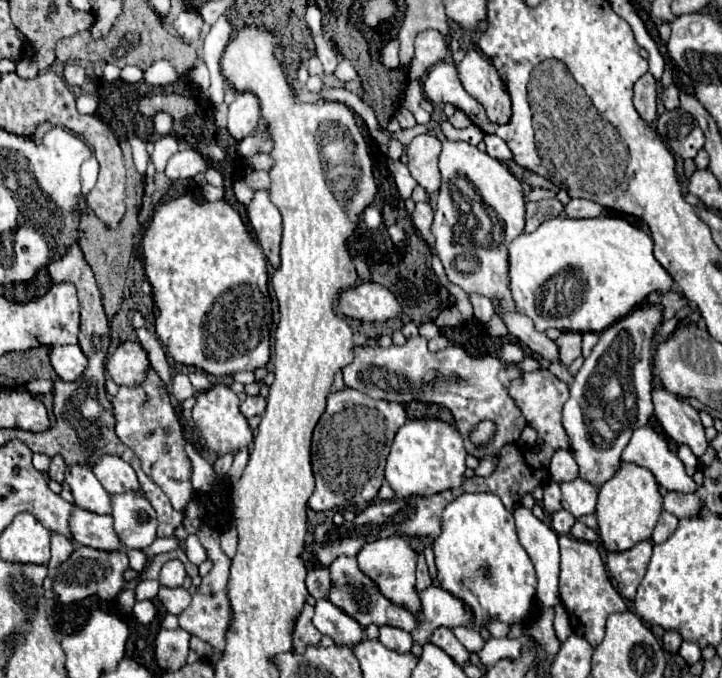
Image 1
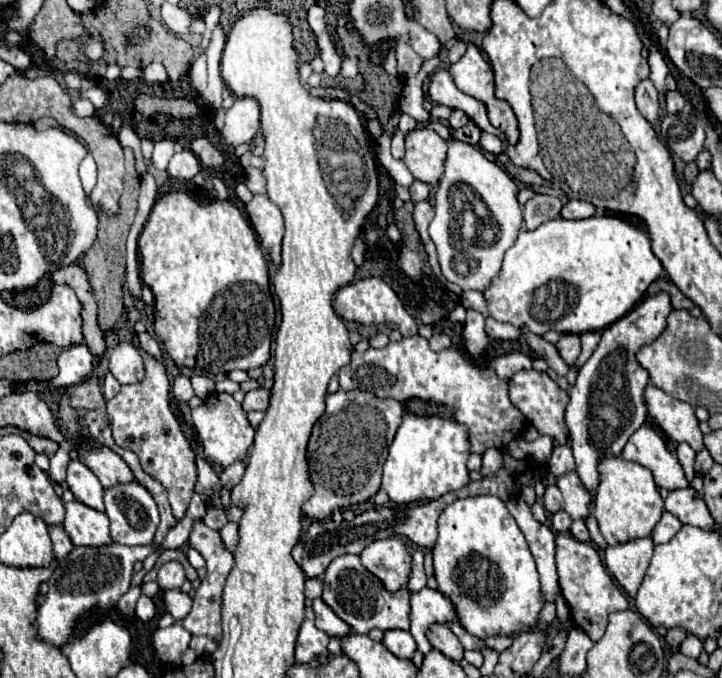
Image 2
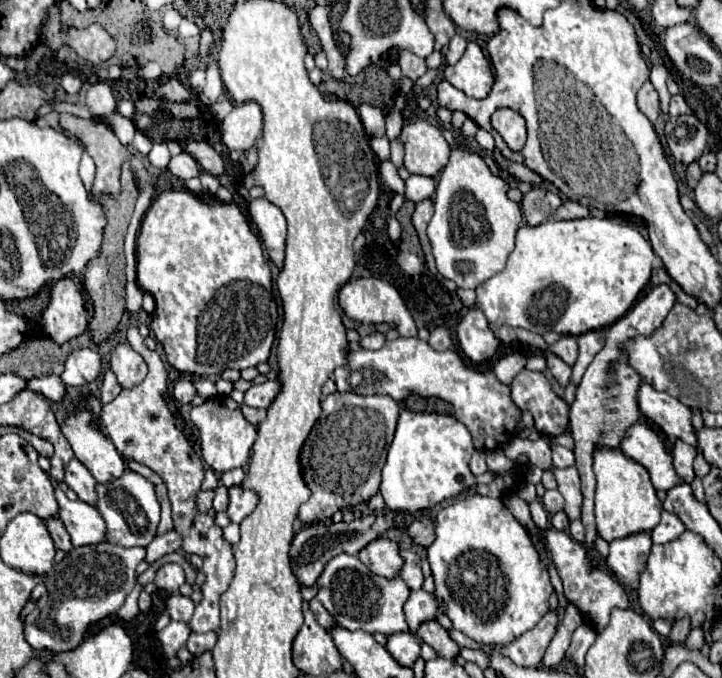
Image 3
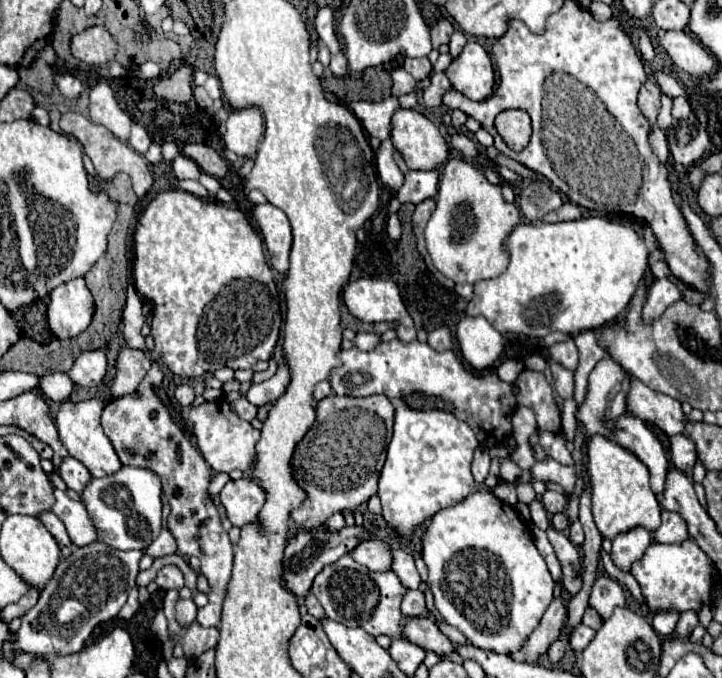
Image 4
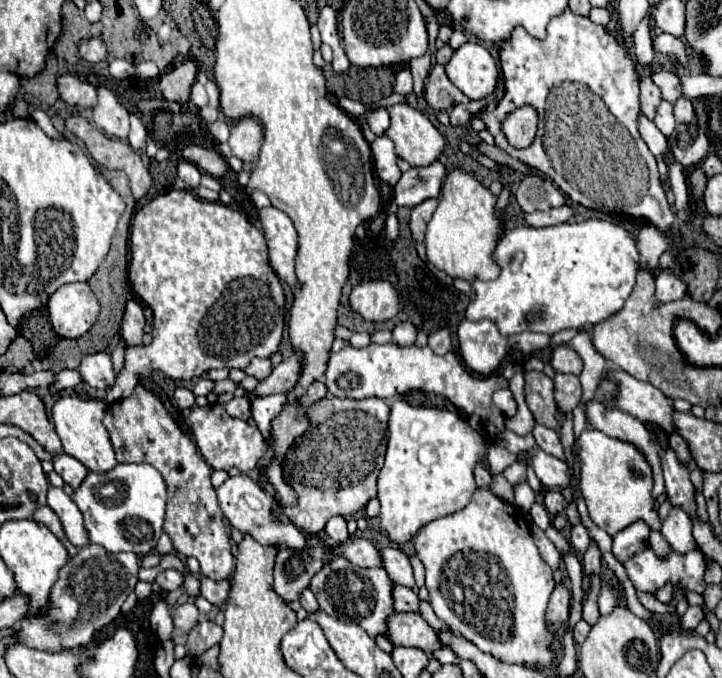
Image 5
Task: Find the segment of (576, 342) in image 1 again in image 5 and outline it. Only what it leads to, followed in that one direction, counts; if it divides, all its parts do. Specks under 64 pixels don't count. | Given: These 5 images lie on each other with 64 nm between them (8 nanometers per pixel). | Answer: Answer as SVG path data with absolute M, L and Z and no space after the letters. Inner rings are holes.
M556 346L550 364L552 364L554 372L576 374L576 376L582 372L582 358L568 346Z

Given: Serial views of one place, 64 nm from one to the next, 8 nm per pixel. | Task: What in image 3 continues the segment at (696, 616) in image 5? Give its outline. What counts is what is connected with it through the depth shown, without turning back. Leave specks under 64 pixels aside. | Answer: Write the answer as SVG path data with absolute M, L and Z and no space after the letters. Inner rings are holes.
M682 618L682 620L676 620L674 622L674 628L672 628L672 632L670 632L670 642L674 642L674 644L682 644L684 640L686 640L686 636L690 634L690 630L692 630L692 626L690 626L690 620L688 618Z

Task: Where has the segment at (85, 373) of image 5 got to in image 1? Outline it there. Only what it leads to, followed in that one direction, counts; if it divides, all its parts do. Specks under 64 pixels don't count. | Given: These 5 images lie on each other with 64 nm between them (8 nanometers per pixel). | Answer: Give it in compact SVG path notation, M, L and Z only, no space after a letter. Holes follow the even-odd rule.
M62 346L62 348L54 348L50 354L52 366L56 370L56 374L64 380L64 382L72 382L78 380L88 364L88 358L84 356L80 346Z

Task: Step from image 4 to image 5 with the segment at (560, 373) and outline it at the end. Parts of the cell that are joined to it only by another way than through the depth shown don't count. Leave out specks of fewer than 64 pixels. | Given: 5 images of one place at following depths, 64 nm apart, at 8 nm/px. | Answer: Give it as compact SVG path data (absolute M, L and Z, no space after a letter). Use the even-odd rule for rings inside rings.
M556 374L554 378L554 396L556 396L556 404L564 414L570 414L580 398L582 398L582 386L578 376L574 374Z

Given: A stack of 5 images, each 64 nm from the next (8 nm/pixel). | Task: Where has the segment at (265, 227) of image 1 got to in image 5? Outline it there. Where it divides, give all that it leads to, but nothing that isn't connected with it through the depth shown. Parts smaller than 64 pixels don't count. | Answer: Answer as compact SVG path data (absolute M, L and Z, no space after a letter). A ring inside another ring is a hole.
M262 208L260 210L262 230L270 248L270 266L278 274L282 282L290 288L300 288L296 280L296 252L298 252L298 232L292 220L280 212L278 208Z

